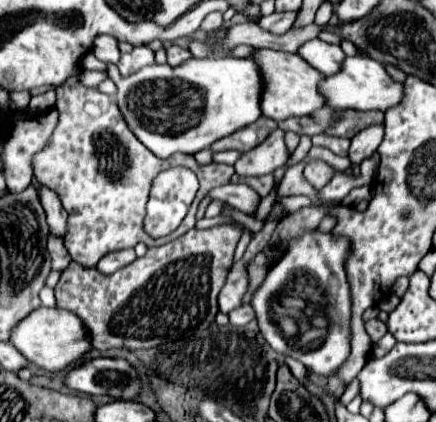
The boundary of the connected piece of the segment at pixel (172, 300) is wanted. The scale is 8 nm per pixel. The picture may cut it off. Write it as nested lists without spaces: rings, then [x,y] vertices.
[[[222,224],[206,230],[192,228],[174,242],[168,242],[158,248],[148,248],[144,258],[134,260],[130,266],[114,272],[112,276],[104,276],[96,268],[84,268],[76,262],[70,262],[70,266],[62,272],[60,282],[54,288],[56,308],[70,310],[82,320],[90,334],[90,344],[96,350],[154,348],[164,342],[194,336],[206,330],[218,314],[216,298],[226,282],[230,266],[234,264],[234,250],[240,236],[240,228],[232,224]]]

